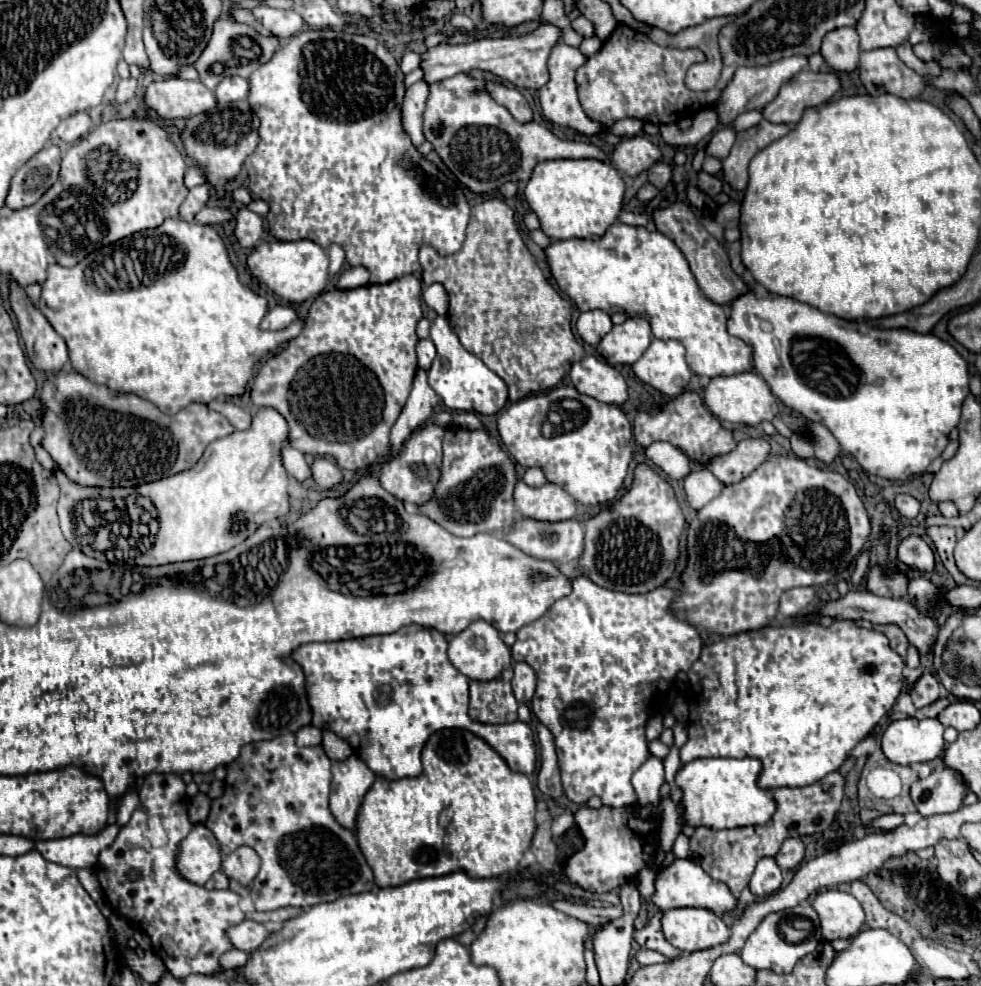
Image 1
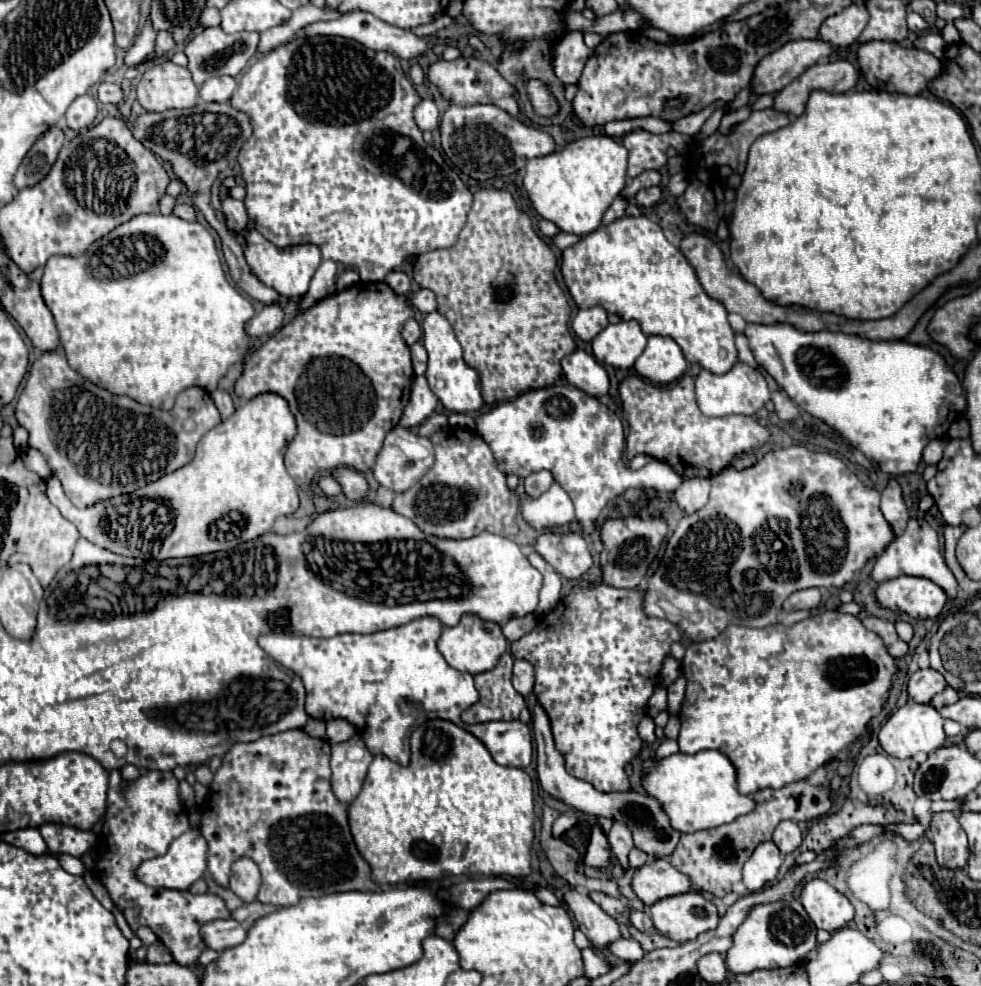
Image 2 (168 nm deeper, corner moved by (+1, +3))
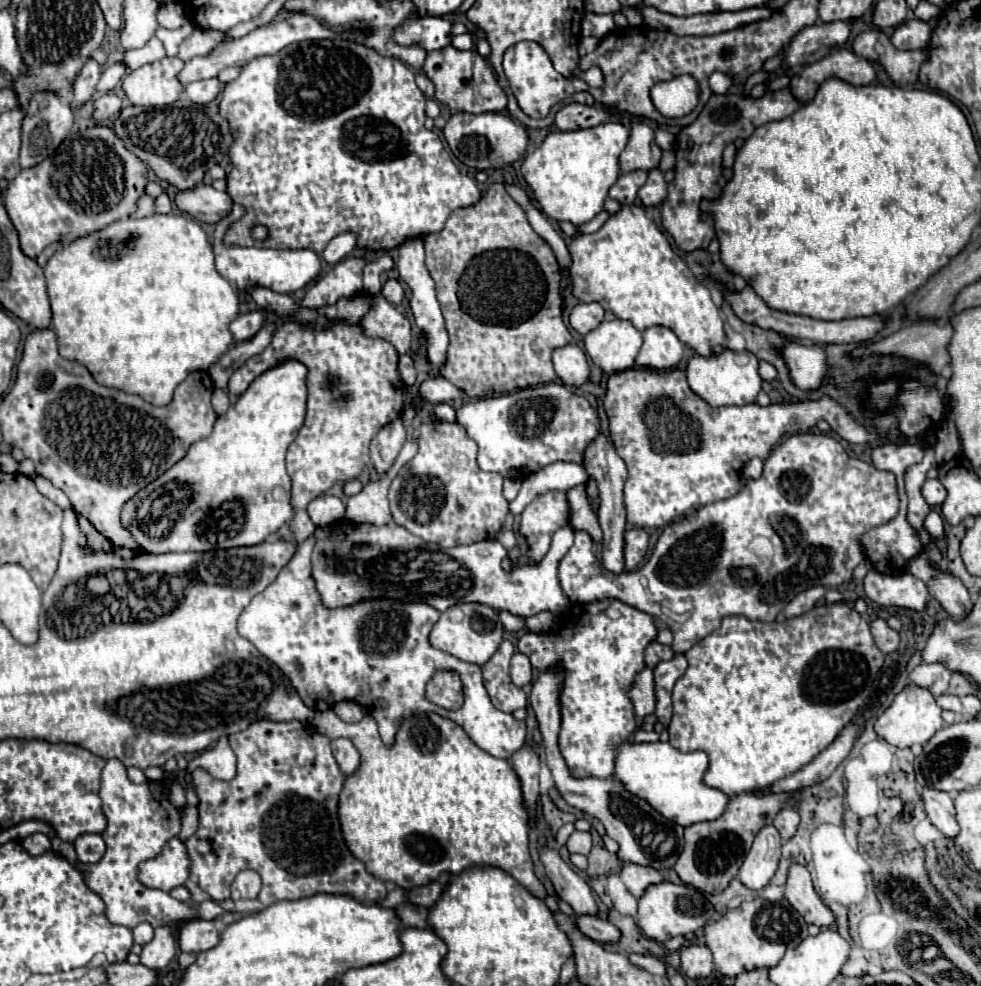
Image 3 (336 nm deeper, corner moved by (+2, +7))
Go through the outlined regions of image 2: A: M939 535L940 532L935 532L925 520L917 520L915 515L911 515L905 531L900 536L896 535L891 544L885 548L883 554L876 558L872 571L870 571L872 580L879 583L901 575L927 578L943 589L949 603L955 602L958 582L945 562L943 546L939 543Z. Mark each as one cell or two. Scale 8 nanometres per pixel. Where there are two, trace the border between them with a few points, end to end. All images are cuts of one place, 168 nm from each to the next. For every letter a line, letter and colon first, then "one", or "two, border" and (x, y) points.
A: one

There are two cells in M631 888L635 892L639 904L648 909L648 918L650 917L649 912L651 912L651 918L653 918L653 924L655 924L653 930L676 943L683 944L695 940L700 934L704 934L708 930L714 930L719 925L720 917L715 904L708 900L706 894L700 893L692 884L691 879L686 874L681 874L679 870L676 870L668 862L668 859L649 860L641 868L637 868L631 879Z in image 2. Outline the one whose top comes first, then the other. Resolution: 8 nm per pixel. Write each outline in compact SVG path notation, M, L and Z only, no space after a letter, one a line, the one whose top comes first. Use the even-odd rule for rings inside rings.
M668 859L649 860L637 868L631 879L631 888L645 909L661 898L697 890L691 879L676 870Z
M698 890L661 898L648 908L648 918L650 917L649 912L655 924L653 930L680 944L695 940L708 930L714 930L719 925L720 919L715 904L708 900L706 894Z

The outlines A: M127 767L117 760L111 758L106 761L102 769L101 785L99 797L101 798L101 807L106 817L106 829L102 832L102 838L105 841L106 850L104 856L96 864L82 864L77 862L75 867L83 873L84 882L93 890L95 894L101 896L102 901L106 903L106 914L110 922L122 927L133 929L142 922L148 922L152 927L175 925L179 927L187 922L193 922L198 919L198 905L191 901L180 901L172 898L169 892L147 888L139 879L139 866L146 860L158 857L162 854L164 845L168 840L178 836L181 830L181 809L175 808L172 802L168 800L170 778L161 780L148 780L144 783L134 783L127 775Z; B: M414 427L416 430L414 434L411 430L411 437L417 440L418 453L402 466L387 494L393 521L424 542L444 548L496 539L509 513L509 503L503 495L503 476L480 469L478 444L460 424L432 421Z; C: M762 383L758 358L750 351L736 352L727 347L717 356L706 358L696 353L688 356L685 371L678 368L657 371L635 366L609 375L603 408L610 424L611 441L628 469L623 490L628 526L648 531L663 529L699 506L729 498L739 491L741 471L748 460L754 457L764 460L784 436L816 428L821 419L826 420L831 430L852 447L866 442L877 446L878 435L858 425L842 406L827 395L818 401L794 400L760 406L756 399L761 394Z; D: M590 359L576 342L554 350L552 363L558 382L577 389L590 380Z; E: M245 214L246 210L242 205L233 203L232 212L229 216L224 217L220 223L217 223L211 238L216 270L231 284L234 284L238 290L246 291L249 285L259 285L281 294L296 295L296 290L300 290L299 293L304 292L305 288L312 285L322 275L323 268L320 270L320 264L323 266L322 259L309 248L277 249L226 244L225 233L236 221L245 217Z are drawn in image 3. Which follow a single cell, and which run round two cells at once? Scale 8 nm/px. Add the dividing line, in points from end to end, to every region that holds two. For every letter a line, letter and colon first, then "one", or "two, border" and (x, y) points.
A: one
B: one
C: two, border (685, 371), (687, 385), (712, 407), (755, 403)
D: one
E: one

